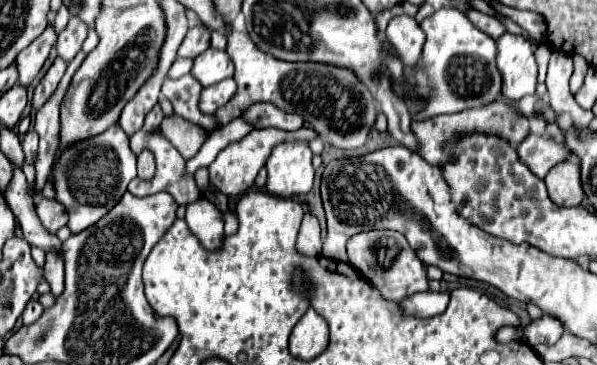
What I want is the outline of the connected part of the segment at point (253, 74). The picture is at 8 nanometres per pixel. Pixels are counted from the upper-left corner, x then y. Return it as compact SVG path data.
M230 32L228 38L228 56L234 62L234 80L238 84L236 94L232 96L226 108L216 112L222 126L228 124L254 102L272 102L284 112L300 112L304 122L322 138L326 144L342 150L356 150L362 148L374 128L376 122L376 106L372 92L358 80L358 76L350 68L322 64L322 62L284 62L276 60L274 56L262 52L246 34Z

